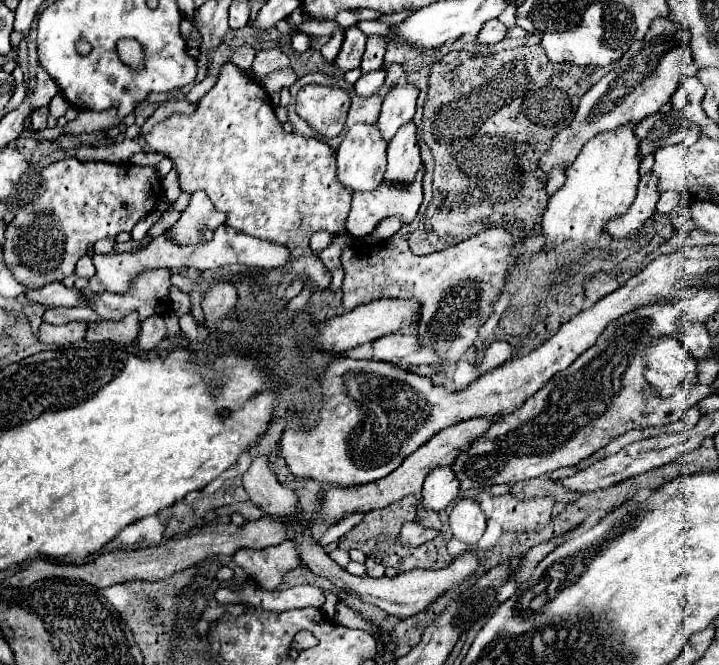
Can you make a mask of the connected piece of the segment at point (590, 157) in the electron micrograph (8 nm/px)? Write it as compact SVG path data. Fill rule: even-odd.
M617 127L617 131L597 135L597 139L585 143L567 169L563 187L549 199L543 213L547 245L555 245L557 251L563 253L573 245L585 245L599 239L607 221L613 215L625 213L633 203L639 183L639 163L641 159L637 159L637 135L633 135L633 127Z

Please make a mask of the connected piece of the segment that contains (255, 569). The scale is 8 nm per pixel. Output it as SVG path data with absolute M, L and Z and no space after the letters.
M293 541L279 543L261 551L241 549L233 555L235 563L247 573L249 579L257 581L263 589L273 591L283 575L302 564L298 549Z

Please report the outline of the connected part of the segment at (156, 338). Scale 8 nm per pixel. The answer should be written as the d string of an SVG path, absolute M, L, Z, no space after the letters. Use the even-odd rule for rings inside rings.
M151 315L149 319L141 321L137 343L143 351L149 353L165 339L165 333L167 333L167 327L163 323L163 317L161 315Z

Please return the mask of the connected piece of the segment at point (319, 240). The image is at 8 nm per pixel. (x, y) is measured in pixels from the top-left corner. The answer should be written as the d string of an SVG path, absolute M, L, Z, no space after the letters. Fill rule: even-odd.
M319 231L319 233L315 233L311 237L311 249L315 249L315 251L325 249L325 247L329 247L333 243L333 239L335 239L335 235L329 235L327 231Z

